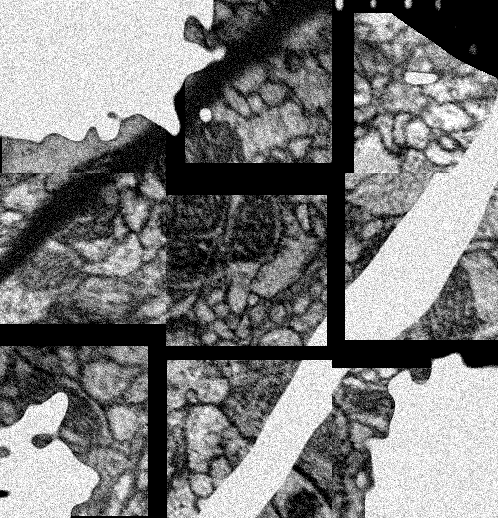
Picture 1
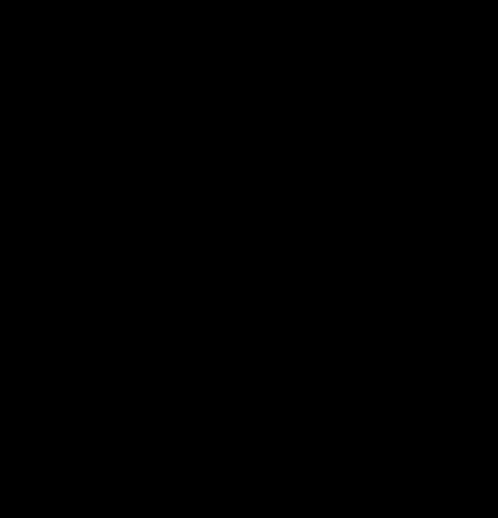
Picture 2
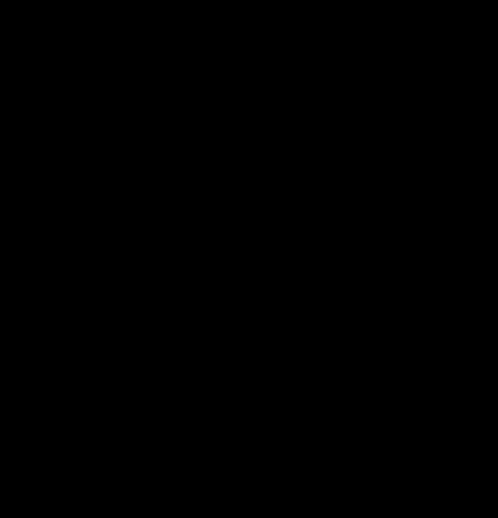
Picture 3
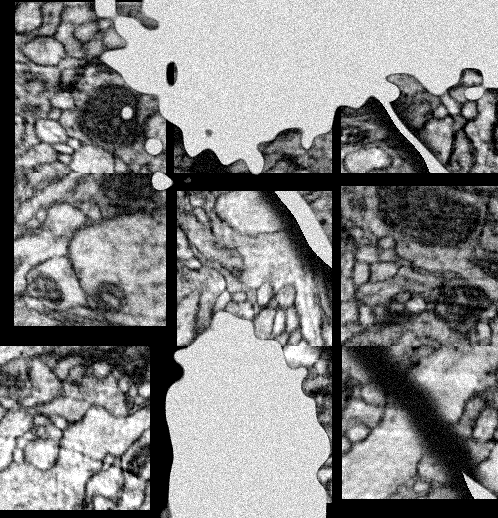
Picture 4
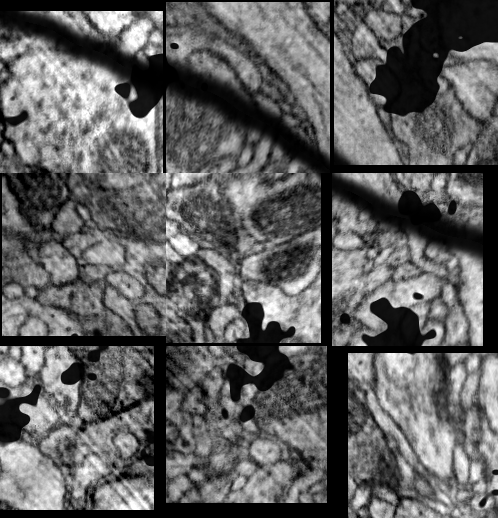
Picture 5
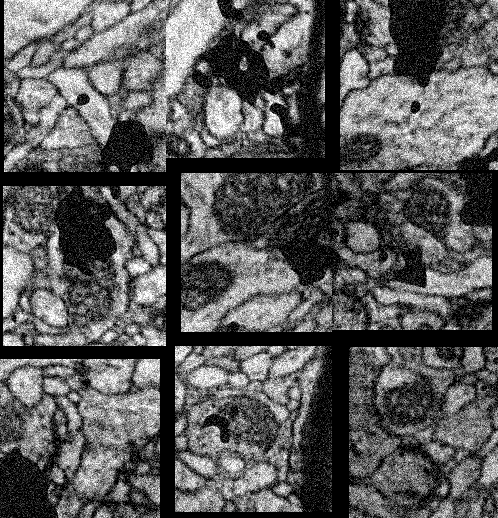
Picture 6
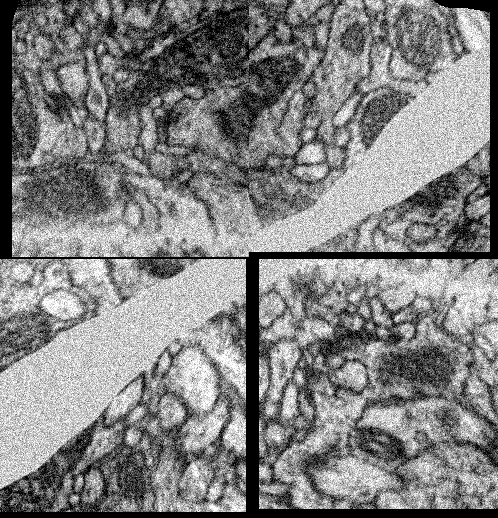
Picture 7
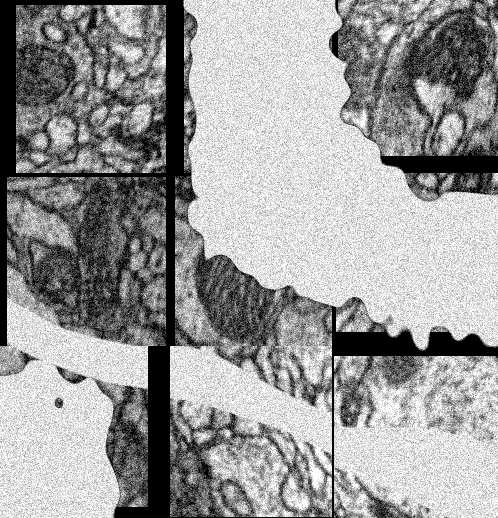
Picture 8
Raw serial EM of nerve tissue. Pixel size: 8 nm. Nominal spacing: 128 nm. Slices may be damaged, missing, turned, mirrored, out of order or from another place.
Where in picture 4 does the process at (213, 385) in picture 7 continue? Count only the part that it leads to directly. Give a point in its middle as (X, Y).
(42, 453)

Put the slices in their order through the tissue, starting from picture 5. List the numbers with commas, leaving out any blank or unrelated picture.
5, 1, 6, 8, 4, 7

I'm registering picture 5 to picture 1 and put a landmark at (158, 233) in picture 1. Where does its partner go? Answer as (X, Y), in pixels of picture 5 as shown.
(182, 211)

